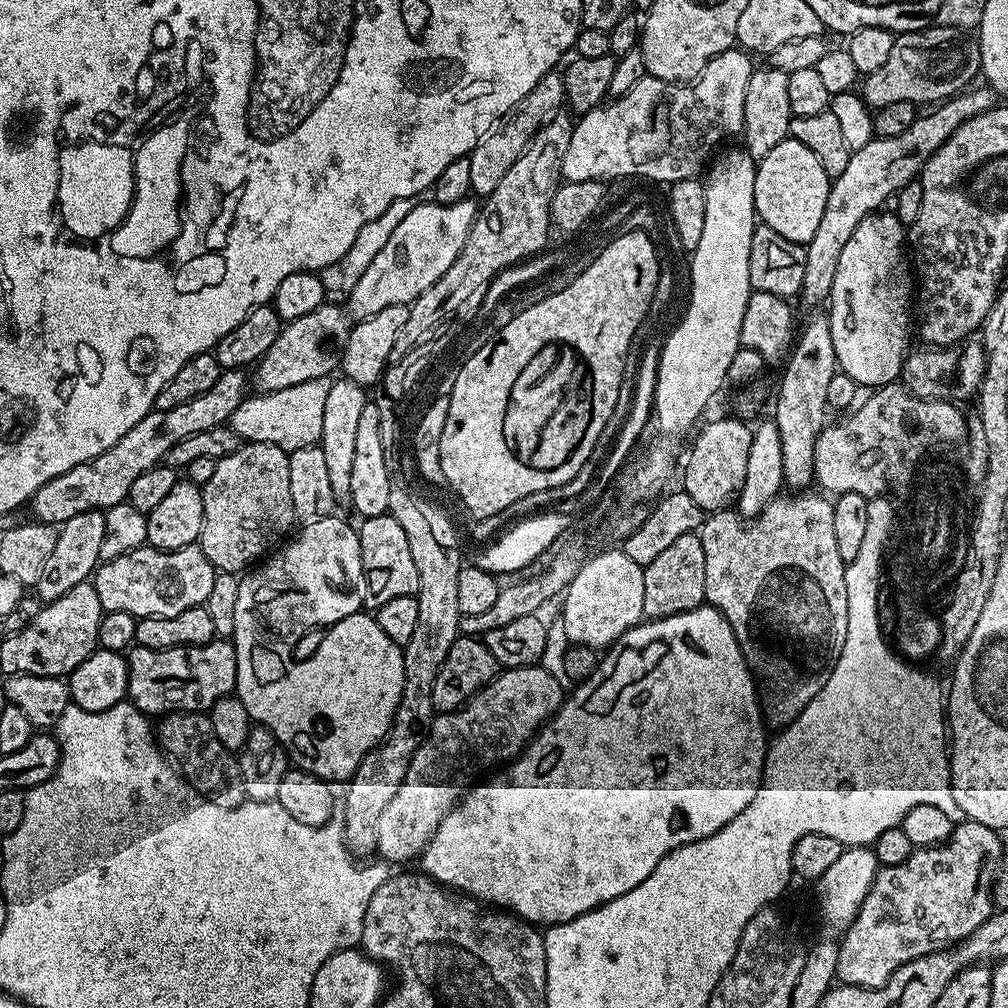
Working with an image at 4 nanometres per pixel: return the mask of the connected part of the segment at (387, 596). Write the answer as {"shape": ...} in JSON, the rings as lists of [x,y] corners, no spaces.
{"shape":[[[390,515],[366,516],[359,521],[361,544],[361,570],[363,572],[363,607],[368,610],[381,608],[394,598],[418,594],[418,569],[410,555],[410,541],[402,531],[398,518]]]}

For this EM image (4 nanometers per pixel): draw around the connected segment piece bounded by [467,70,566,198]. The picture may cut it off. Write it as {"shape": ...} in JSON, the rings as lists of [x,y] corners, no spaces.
{"shape":[[[556,70],[548,72],[538,82],[538,86],[534,86],[534,90],[530,90],[530,94],[522,98],[522,102],[510,109],[500,119],[499,124],[487,136],[482,137],[478,146],[474,146],[474,150],[468,153],[472,192],[480,198],[490,195],[494,186],[502,182],[506,170],[510,170],[510,166],[514,166],[514,162],[518,162],[518,158],[527,150],[536,137],[536,131],[543,124],[549,124],[555,116],[561,115],[565,104],[563,75]]]}

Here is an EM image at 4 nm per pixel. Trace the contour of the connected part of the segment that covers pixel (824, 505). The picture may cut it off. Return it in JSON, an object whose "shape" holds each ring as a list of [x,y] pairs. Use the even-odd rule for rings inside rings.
{"shape":[[[796,490],[787,496],[781,494],[762,510],[762,514],[745,519],[735,510],[723,510],[710,512],[705,515],[703,524],[698,529],[698,535],[702,542],[702,550],[706,554],[706,594],[704,595],[707,607],[716,608],[730,622],[730,630],[734,630],[734,638],[742,650],[744,660],[748,663],[748,671],[756,682],[756,695],[759,707],[762,709],[763,719],[767,727],[779,730],[794,722],[796,715],[826,686],[838,658],[844,652],[846,646],[846,574],[844,569],[846,561],[842,554],[838,554],[838,542],[834,535],[834,510],[833,501],[827,495],[813,490]]]}

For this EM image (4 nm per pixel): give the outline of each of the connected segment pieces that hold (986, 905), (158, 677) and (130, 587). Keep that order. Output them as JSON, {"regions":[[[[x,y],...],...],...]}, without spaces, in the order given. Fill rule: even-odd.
{"regions":[[[[965,819],[953,827],[950,838],[944,844],[915,849],[906,862],[880,868],[854,922],[842,933],[836,980],[859,988],[877,988],[906,962],[931,952],[943,952],[945,948],[972,936],[994,911],[994,877],[1000,867],[1000,859],[1006,855],[1006,848],[1000,845],[996,836],[999,836],[997,829]]],[[[217,638],[202,646],[182,646],[166,650],[150,650],[133,647],[126,656],[128,662],[127,699],[137,710],[152,718],[159,718],[170,712],[207,713],[218,702],[218,698],[233,695],[236,686],[235,646],[231,639]]],[[[199,543],[187,544],[169,552],[145,546],[103,561],[90,582],[98,590],[98,602],[102,602],[105,612],[125,612],[137,618],[174,618],[174,614],[182,614],[182,610],[207,605],[216,573],[216,568],[210,558],[206,558]]]]}

